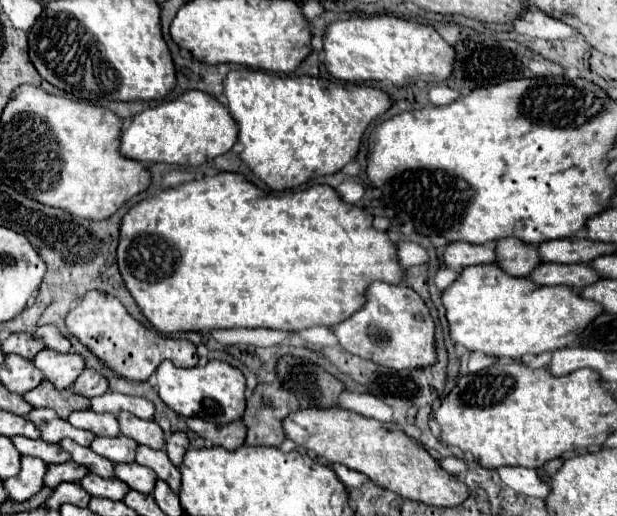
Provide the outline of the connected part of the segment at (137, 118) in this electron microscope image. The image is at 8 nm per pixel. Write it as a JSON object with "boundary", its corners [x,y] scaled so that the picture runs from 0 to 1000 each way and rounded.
{"boundary":[[[303,174],[284,194],[238,209],[212,229],[212,240],[196,256],[196,298],[232,318],[284,318],[284,322],[326,322],[355,298],[374,291],[384,271],[384,248],[368,209],[345,186]]]}

